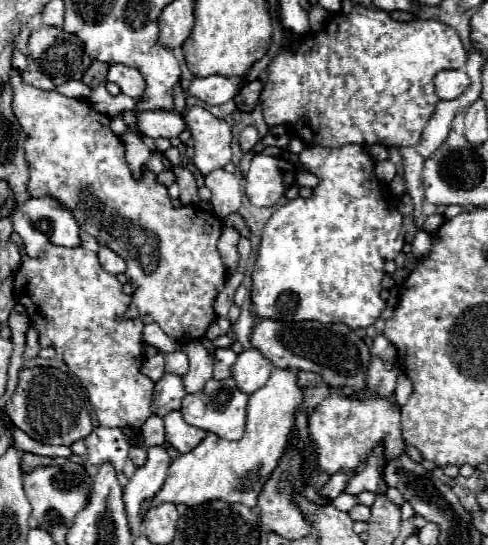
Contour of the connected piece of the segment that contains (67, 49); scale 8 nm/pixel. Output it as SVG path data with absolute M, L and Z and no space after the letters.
M43 26L39 32L31 34L27 46L39 70L55 84L81 80L91 64L83 42L75 34L67 34L55 26Z

